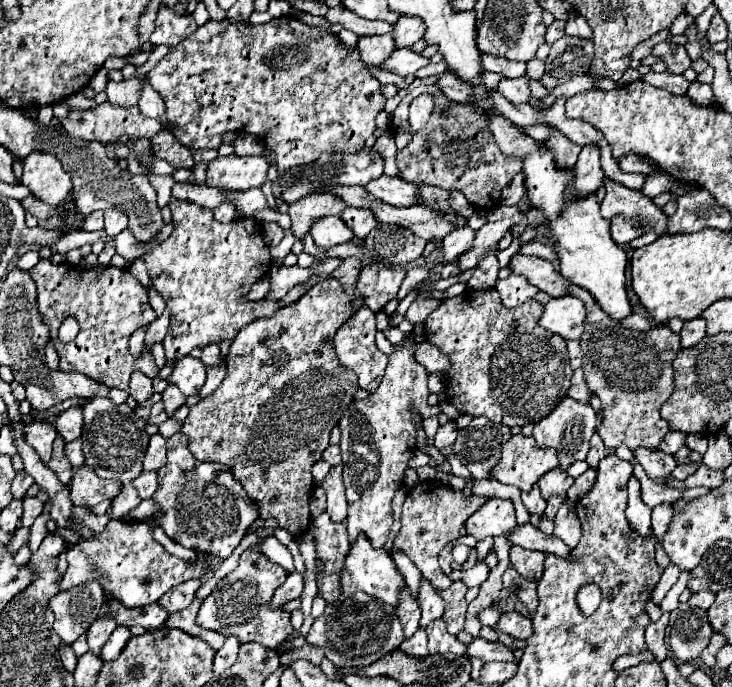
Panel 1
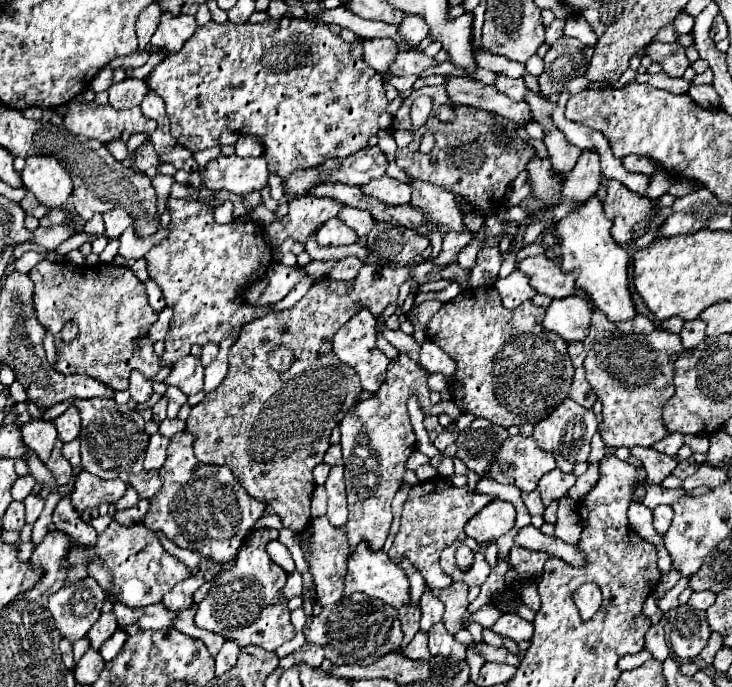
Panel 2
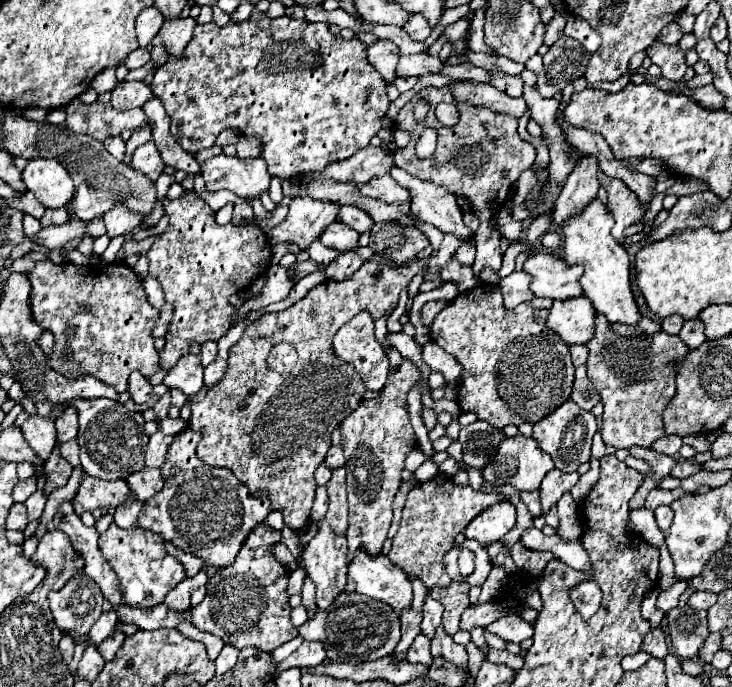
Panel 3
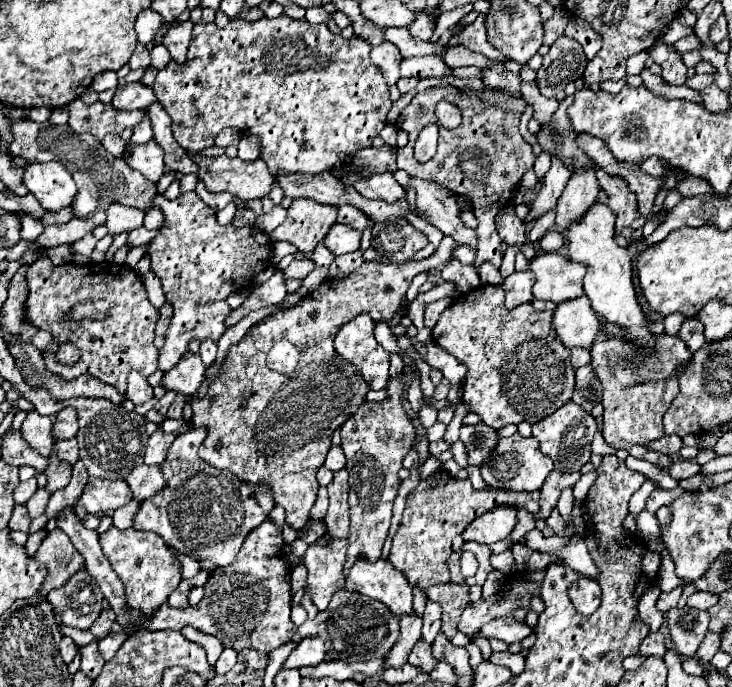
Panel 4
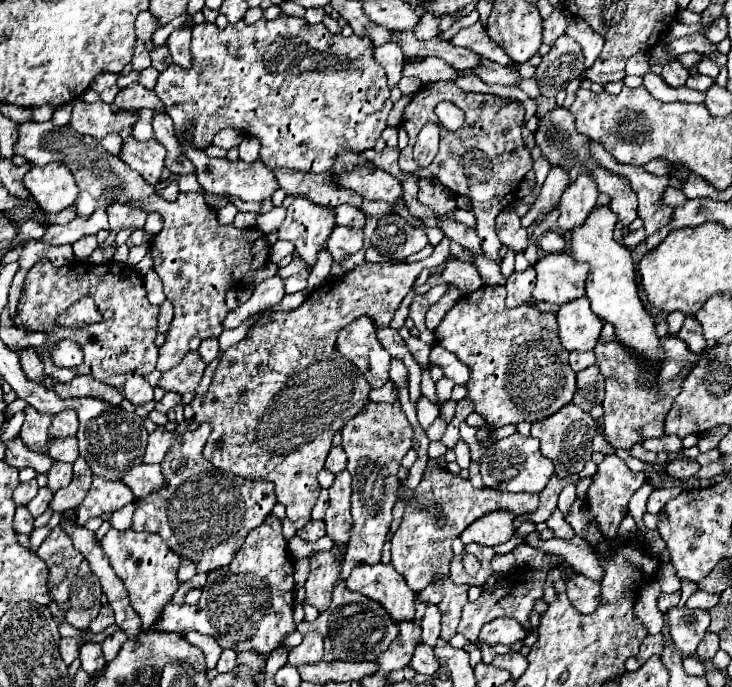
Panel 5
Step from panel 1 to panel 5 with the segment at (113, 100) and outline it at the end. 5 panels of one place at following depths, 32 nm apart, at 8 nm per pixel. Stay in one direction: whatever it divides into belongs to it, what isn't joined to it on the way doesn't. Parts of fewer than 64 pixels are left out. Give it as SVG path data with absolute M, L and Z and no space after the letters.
M130 84L126 88L122 88L114 100L116 106L120 106L122 110L142 110L142 108L160 108L164 112L164 104L160 104L160 98L146 90L140 84Z

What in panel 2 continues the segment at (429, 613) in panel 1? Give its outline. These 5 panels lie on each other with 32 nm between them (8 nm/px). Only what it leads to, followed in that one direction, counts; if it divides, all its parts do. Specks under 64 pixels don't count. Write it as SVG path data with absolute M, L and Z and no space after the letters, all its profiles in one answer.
M426 588L426 592L422 594L422 600L420 600L420 610L422 610L420 628L422 628L424 632L428 632L434 624L438 624L438 622L442 620L444 604L440 604L440 600L432 596L430 588Z

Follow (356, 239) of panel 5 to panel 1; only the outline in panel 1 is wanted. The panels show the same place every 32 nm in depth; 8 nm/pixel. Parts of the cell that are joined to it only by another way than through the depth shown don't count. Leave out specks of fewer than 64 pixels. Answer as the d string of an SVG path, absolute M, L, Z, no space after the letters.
M338 216L316 220L316 224L312 224L310 236L314 238L318 246L338 246L338 244L346 244L354 240L354 234Z

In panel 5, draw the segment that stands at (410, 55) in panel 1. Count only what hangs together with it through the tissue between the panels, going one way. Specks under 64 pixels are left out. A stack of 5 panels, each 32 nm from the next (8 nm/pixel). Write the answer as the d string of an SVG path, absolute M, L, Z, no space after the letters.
M428 56L420 62L408 62L404 66L404 76L416 76L422 82L440 82L440 80L456 80L458 70L446 64L442 58Z

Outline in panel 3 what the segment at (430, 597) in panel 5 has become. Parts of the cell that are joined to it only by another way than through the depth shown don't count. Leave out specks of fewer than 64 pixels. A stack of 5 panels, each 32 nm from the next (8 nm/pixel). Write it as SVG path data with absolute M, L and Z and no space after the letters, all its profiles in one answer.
M452 582L450 586L430 588L430 590L428 590L428 594L444 606L442 626L444 626L444 630L446 630L450 636L454 636L454 634L458 632L460 616L462 616L462 612L470 606L468 590L470 590L470 586L464 584L464 582Z

